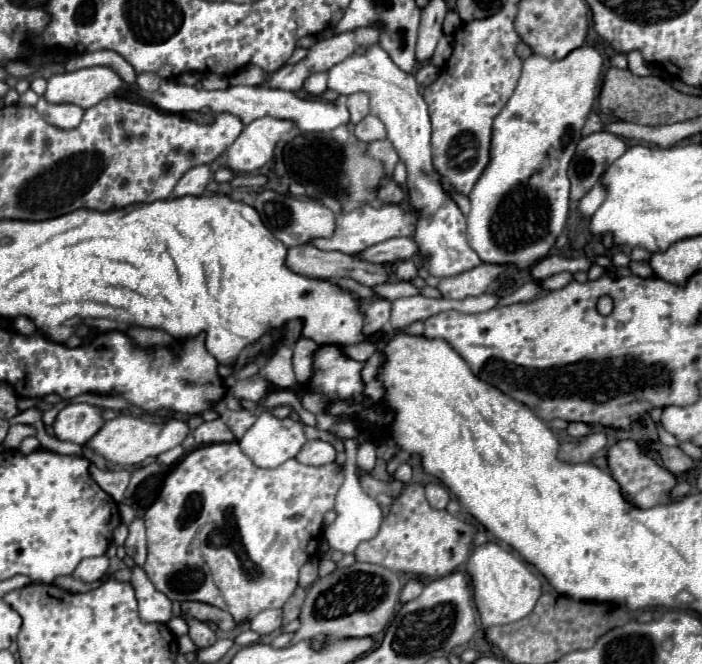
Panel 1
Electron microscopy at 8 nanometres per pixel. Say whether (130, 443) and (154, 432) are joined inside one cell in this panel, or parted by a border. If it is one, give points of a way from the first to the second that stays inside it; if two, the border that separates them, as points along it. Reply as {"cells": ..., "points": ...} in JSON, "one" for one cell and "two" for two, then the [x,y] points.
{"cells":"one","points":[[141,439]]}

